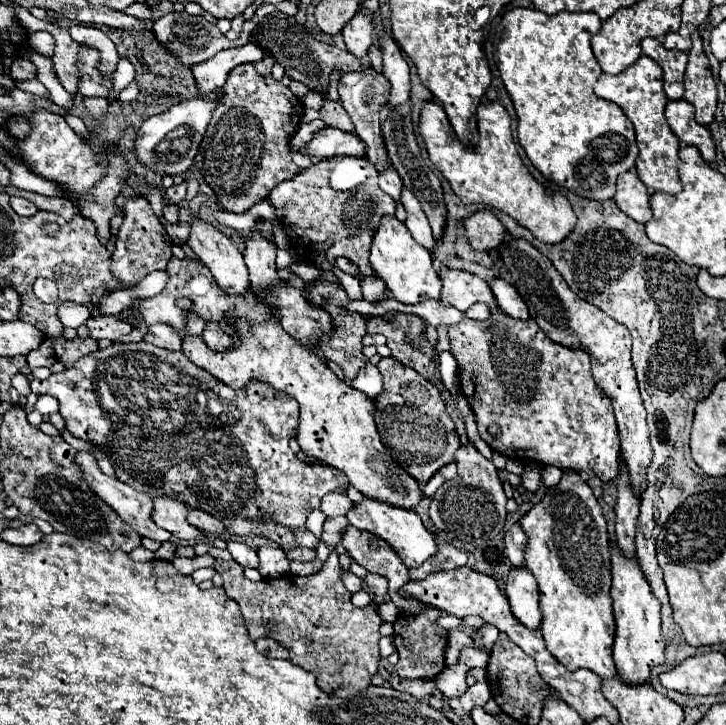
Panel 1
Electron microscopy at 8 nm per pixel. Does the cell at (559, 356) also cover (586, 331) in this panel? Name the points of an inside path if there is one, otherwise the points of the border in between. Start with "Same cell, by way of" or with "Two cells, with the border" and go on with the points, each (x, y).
Two cells, with the border (529, 318), (532, 318), (552, 341), (564, 347), (585, 351), (590, 356), (594, 381), (601, 388), (602, 393), (612, 402), (614, 415)

